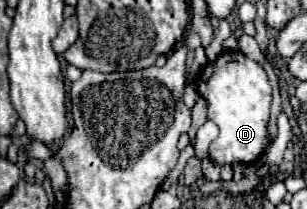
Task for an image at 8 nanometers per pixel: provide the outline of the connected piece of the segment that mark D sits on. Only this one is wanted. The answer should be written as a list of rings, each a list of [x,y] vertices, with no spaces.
[[[223,52],[215,62],[209,62],[195,78],[199,96],[207,102],[209,120],[219,126],[219,136],[209,146],[209,156],[219,164],[251,164],[269,144],[269,112],[271,84],[267,72],[241,52]]]

